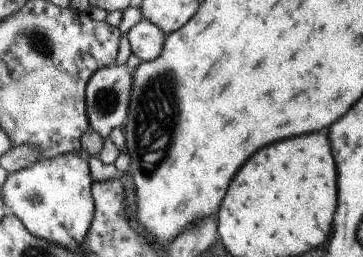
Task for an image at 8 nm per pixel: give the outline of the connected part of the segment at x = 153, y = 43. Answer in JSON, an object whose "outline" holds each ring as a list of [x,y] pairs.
{"outline":[[[141,19],[129,30],[128,34],[131,52],[142,62],[155,60],[165,42],[166,34],[147,19]]]}

